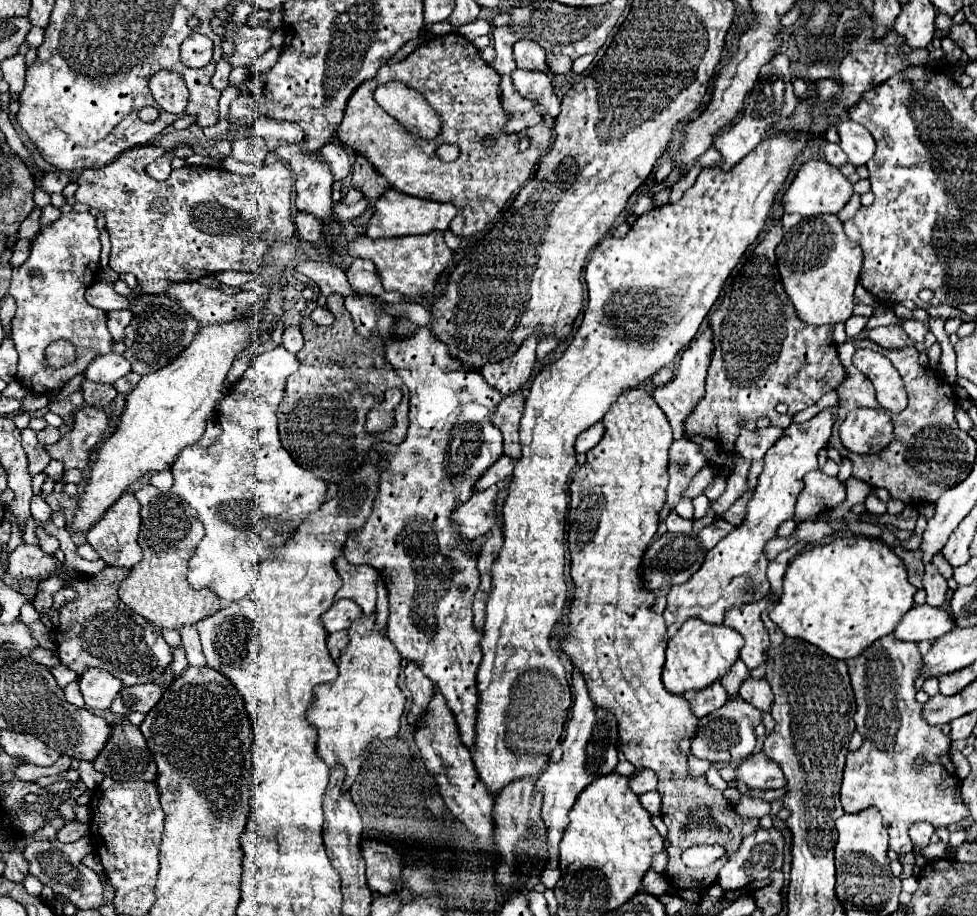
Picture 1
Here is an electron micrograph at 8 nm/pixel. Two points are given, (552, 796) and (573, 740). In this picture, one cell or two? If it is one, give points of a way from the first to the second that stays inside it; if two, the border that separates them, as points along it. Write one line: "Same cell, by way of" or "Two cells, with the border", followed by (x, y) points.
Same cell, by way of (553, 779)

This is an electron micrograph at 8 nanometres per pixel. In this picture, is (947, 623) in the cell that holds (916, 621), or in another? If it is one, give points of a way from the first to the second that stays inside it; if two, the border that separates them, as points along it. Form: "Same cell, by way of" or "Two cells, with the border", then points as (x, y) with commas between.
Same cell, by way of (931, 623)

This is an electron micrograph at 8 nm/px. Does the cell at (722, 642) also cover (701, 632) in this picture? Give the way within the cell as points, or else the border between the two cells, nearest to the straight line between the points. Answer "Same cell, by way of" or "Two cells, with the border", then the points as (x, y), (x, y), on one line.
Same cell, by way of (706, 627)

